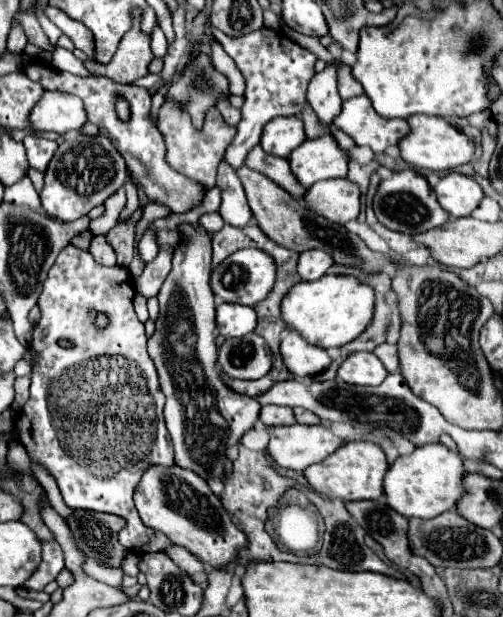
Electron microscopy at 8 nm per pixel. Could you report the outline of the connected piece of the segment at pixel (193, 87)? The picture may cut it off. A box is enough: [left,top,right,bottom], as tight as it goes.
[166,50,230,128]

